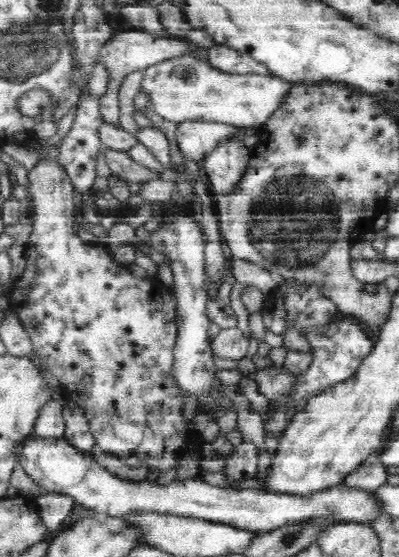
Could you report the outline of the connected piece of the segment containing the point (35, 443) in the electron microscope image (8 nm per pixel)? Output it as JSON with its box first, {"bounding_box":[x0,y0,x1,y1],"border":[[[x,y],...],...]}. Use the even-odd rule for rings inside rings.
{"bounding_box":[18,436,380,531],"border":[[[35,436],[27,440],[21,450],[18,463],[24,472],[38,484],[43,492],[70,496],[74,503],[90,510],[98,517],[120,517],[128,512],[152,511],[190,516],[213,523],[224,523],[246,530],[273,531],[294,520],[306,516],[326,516],[332,521],[371,523],[374,525],[380,509],[370,501],[366,491],[352,491],[338,485],[318,491],[313,497],[300,497],[288,493],[268,493],[256,489],[234,490],[212,486],[197,478],[184,483],[174,481],[166,487],[158,483],[141,485],[117,480],[100,468],[90,453],[82,453],[60,440],[44,440]]]}

